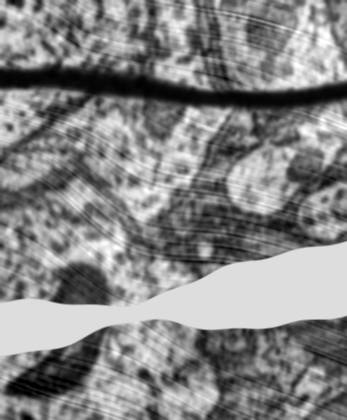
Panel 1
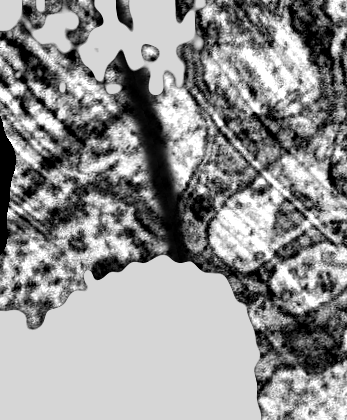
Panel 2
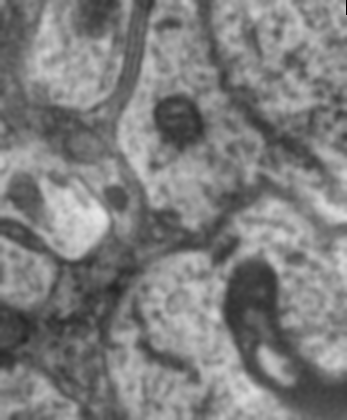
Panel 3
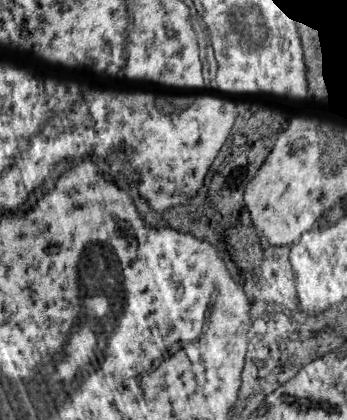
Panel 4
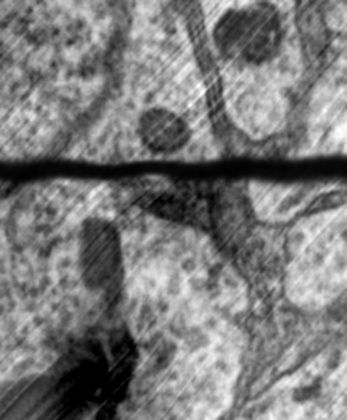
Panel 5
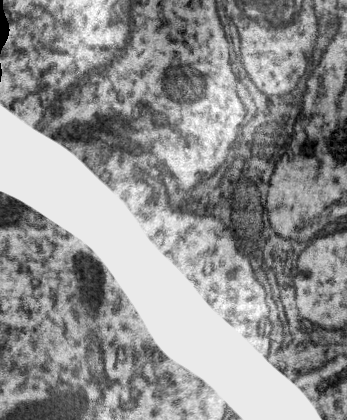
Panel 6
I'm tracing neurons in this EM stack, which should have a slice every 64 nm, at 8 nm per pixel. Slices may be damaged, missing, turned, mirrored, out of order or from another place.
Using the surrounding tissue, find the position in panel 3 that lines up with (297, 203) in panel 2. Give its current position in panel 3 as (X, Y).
(24, 193)

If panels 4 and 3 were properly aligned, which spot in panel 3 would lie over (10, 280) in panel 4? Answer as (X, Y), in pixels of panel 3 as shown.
(339, 290)

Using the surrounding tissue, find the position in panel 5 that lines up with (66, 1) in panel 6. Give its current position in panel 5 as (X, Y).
(37, 52)

